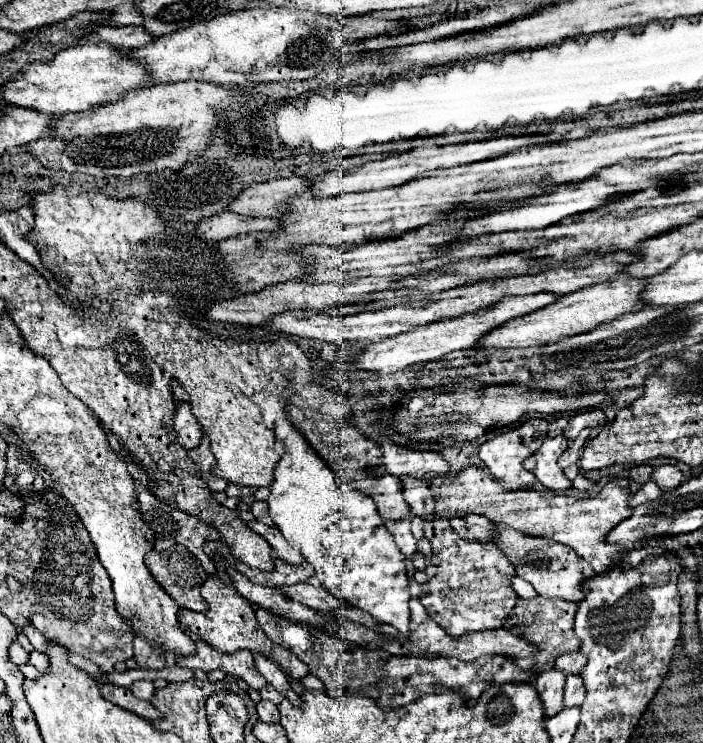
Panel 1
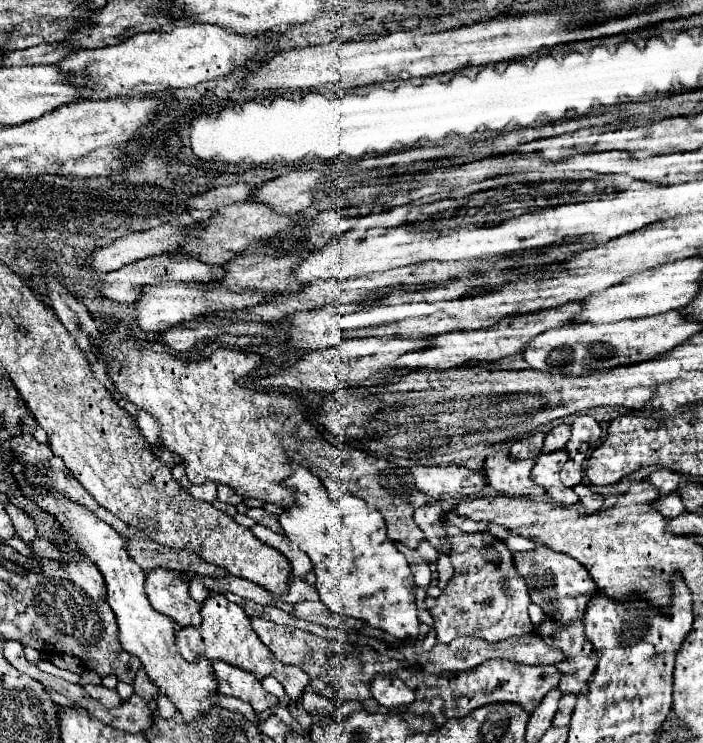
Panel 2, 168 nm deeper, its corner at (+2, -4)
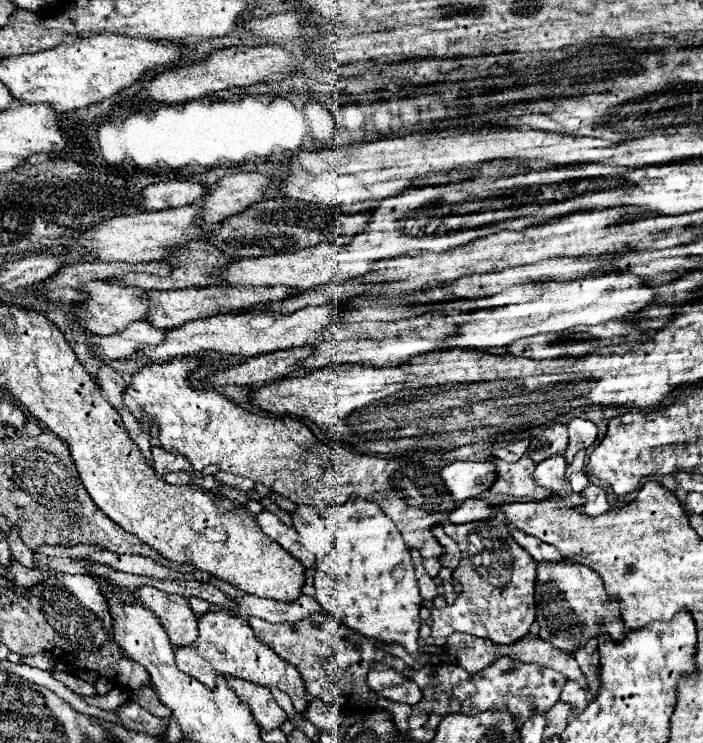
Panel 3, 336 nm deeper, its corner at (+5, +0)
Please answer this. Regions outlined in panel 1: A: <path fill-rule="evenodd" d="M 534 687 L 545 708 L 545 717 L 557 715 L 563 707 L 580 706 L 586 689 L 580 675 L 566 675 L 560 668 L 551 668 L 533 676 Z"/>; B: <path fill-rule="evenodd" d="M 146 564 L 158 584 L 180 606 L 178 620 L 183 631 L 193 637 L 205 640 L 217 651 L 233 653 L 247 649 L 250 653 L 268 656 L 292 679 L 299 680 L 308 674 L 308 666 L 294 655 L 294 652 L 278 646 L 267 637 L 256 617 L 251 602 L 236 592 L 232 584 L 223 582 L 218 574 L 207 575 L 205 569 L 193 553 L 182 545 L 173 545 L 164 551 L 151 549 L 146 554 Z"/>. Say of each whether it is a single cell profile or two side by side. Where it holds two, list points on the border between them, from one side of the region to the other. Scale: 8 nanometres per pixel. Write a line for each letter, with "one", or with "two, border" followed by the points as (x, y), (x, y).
A: two, border (566, 675), (563, 686), (564, 706)
B: two, border (207, 575), (200, 587), (200, 595), (207, 605), (206, 609), (204, 611), (180, 609)

